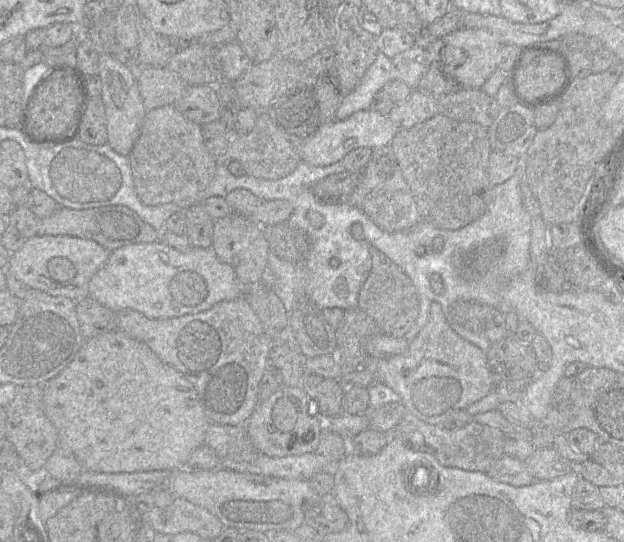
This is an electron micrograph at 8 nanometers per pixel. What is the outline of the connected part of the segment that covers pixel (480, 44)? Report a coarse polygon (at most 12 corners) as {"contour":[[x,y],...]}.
{"contour":[[461,27],[441,38],[441,68],[478,88],[498,69],[501,41]]}

